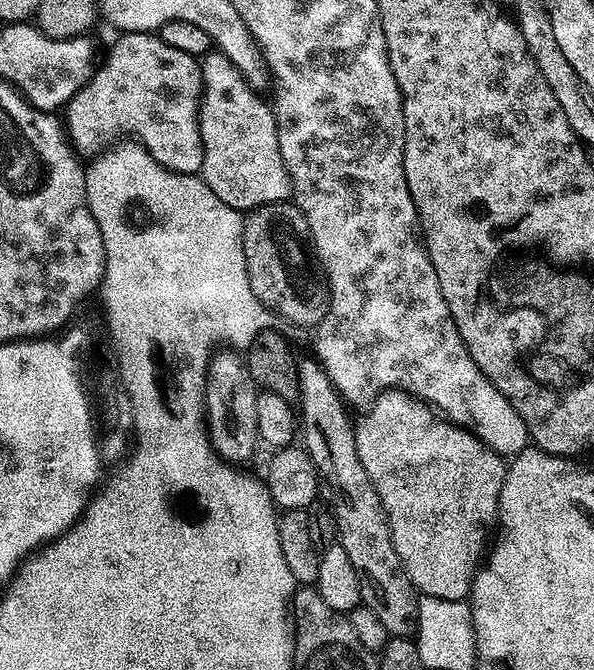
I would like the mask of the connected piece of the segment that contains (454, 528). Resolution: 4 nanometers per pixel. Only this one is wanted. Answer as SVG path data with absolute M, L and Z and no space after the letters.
M399 390L382 392L372 401L365 412L368 413L361 420L357 419L354 424L358 458L362 462L362 466L366 466L366 474L370 474L370 478L374 482L374 490L378 490L378 498L382 498L382 506L386 510L386 518L390 522L394 550L398 554L398 558L402 562L410 582L416 587L420 596L464 600L472 591L472 580L476 577L476 573L481 567L482 557L486 552L486 545L489 543L490 537L498 524L500 491L502 490L502 482L508 473L505 457L498 455L489 444L481 442L467 428L462 428L459 424L452 423L451 420L443 415L437 414L429 405L419 400L418 397L413 396L410 392L401 392Z

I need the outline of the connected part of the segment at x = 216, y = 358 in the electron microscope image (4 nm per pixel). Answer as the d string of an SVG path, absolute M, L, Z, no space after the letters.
M213 351L208 361L208 376L204 379L204 411L208 439L223 460L244 462L252 456L258 445L258 385L253 380L245 357L239 351Z

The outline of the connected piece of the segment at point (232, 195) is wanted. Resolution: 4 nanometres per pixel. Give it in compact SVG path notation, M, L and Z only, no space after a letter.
M213 50L199 61L204 90L200 97L200 137L204 161L200 167L202 178L226 202L237 210L261 208L267 204L282 204L291 197L292 179L282 162L282 150L278 150L276 114L269 101L263 100L257 89L250 87L244 75L219 50Z

